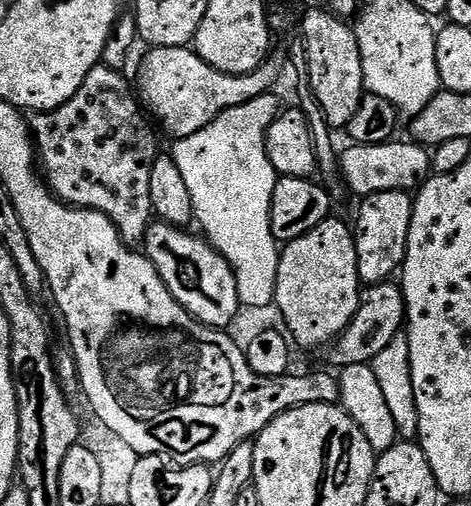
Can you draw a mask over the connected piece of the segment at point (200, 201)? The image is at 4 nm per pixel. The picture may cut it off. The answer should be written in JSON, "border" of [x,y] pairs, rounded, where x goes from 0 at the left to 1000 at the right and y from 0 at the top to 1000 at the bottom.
{"border":[[[571,182],[544,196],[527,198],[524,204],[507,206],[501,211],[488,211],[480,219],[467,221],[463,229],[446,245],[433,253],[425,253],[420,261],[382,275],[367,283],[365,310],[374,316],[384,344],[391,348],[391,366],[399,370],[399,381],[408,385],[408,403],[412,405],[412,439],[418,453],[427,457],[439,478],[454,492],[467,498],[467,506],[476,506],[476,514],[484,514],[484,522],[493,530],[493,538],[501,545],[501,577],[505,579],[505,595],[516,607],[533,605],[539,613],[556,613],[563,605],[569,609],[582,605],[582,579],[586,577],[586,545],[590,543],[590,504],[594,500],[594,480],[577,466],[577,451],[573,449],[573,413],[577,411],[577,379],[586,372],[594,346],[577,332],[577,324],[569,316],[569,300],[565,298],[565,263],[569,253],[590,233],[594,219],[601,215],[603,204],[588,194],[588,184]]]}

